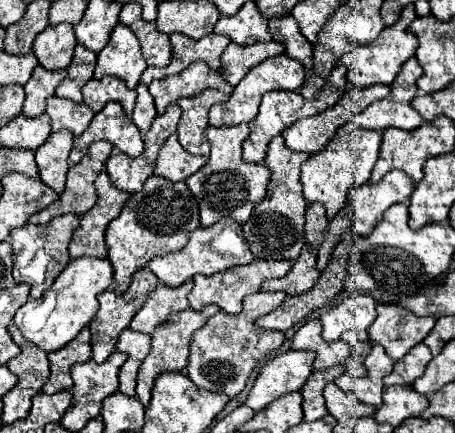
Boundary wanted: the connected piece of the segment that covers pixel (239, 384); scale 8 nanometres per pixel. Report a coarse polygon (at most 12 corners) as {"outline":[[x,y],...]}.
{"outline":[[284,292],[244,298],[194,332],[188,378],[238,396],[254,366],[284,342],[256,318]]}

